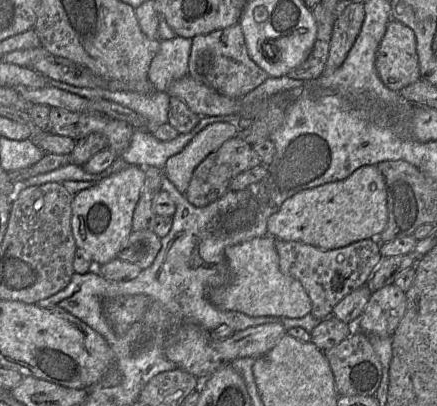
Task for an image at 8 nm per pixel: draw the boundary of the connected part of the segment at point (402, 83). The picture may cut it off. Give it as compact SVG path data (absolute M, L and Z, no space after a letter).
M390 20L375 59L377 73L384 85L399 92L421 79L413 30L397 20Z

